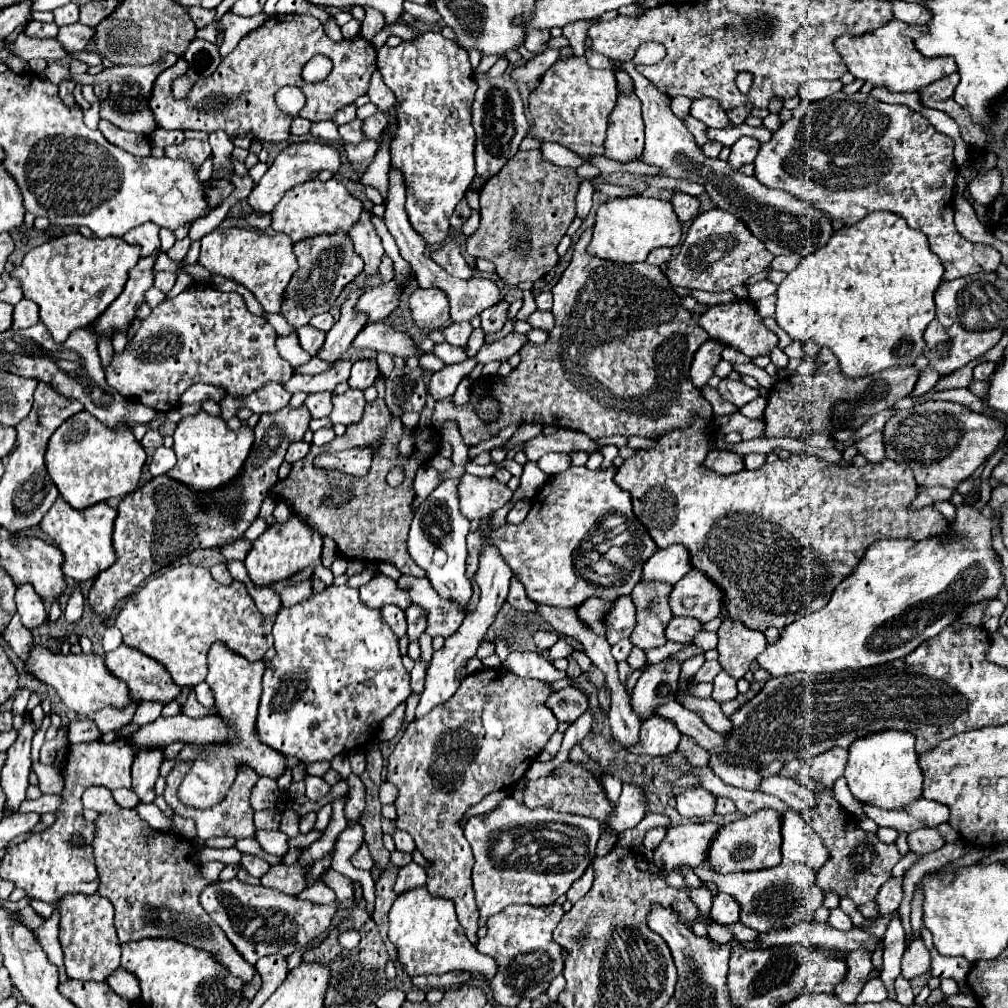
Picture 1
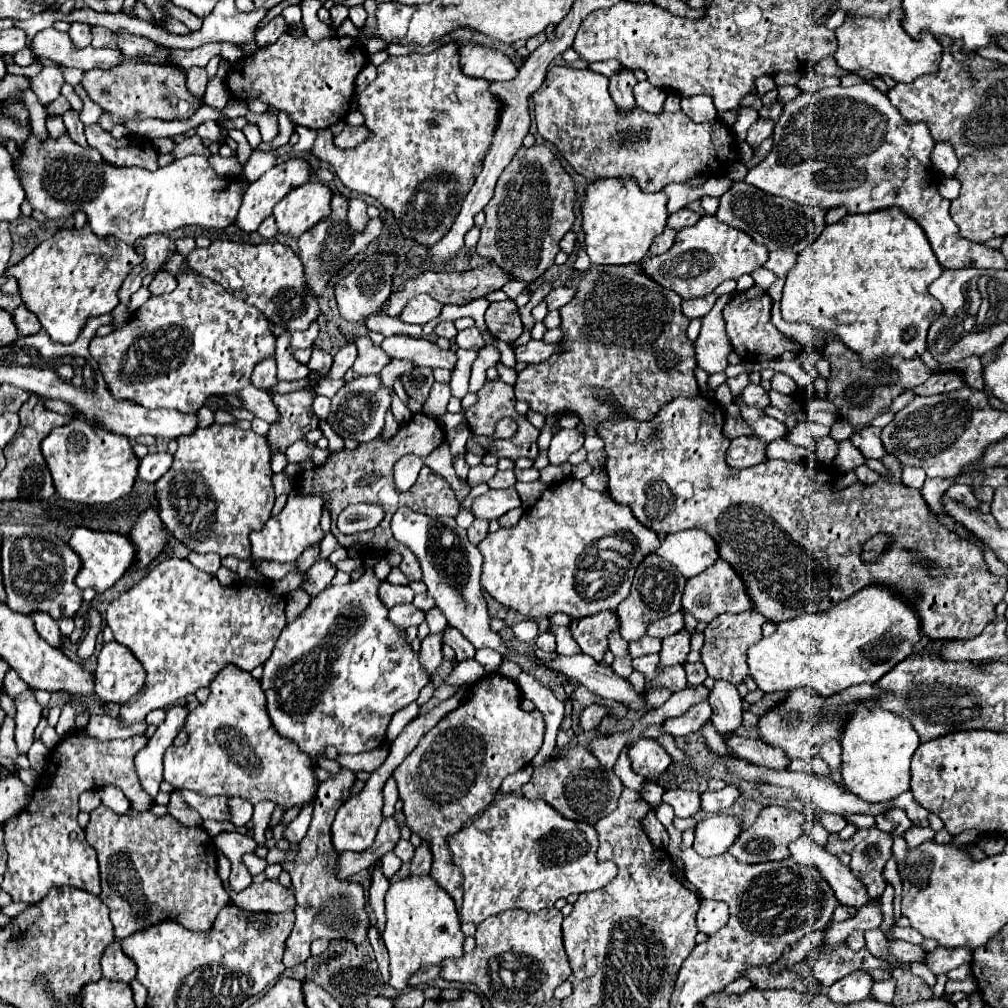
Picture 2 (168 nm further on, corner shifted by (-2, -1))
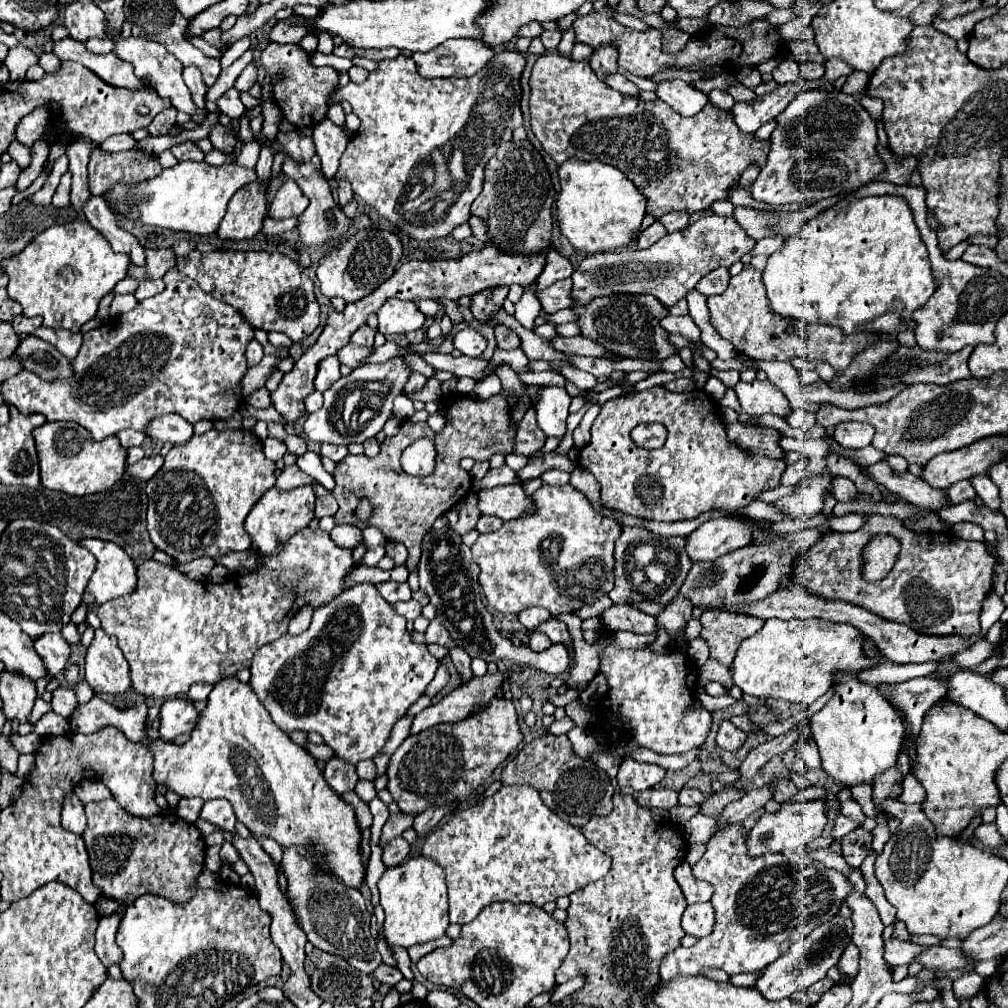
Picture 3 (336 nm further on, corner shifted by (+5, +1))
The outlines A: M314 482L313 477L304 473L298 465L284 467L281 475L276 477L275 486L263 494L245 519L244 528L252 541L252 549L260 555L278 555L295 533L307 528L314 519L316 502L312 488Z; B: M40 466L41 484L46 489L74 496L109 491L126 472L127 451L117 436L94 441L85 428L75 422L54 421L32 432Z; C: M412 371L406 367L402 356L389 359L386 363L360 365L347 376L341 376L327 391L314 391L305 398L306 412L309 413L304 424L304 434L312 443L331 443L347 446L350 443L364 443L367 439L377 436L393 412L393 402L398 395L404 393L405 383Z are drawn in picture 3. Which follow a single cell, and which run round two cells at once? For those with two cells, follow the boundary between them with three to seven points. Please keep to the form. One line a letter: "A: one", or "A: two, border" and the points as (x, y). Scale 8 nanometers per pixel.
A: two, border (311, 485), (304, 484), (281, 491), (274, 488)
B: one
C: two, border (322, 392), (323, 400), (321, 405), (309, 414)

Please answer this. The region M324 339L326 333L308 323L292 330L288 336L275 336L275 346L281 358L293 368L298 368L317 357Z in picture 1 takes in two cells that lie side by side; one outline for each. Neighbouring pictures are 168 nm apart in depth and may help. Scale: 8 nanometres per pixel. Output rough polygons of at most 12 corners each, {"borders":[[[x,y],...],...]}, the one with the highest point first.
{"borders":[[[309,323],[295,329],[302,348],[317,357],[326,333]],[[295,329],[275,336],[279,356],[293,368],[313,357],[302,348]]]}

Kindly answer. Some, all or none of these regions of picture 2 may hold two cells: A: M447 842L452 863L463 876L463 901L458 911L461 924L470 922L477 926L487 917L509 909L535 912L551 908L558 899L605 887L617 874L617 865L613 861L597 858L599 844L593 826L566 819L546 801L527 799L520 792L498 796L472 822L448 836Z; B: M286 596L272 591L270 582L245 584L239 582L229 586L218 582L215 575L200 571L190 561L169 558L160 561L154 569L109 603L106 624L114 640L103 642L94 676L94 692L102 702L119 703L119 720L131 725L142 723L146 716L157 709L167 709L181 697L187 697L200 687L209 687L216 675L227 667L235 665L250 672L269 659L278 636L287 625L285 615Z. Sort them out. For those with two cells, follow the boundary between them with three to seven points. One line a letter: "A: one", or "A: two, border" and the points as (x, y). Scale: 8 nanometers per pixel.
A: one
B: two, border (114, 640), (123, 644), (131, 652), (144, 672), (142, 688), (130, 696), (121, 706)

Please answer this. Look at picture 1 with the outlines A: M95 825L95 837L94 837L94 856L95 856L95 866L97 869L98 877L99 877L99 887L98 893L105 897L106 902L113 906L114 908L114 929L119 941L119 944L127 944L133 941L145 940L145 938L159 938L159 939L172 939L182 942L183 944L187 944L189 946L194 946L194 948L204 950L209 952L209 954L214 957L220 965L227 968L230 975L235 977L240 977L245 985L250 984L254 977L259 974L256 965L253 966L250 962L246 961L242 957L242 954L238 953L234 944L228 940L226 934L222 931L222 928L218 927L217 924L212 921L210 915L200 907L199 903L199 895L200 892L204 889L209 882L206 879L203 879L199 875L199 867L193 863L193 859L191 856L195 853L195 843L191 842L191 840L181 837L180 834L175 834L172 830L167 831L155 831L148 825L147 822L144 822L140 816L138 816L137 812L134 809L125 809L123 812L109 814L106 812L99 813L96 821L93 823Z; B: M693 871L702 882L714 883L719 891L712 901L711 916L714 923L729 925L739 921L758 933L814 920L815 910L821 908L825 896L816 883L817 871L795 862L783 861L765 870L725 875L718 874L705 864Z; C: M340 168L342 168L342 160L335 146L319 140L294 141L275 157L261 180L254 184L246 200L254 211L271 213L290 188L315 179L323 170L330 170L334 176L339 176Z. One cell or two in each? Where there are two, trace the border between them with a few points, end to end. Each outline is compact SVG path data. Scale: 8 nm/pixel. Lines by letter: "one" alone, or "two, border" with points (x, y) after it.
A: one
B: two, border (719, 893), (729, 893), (735, 897), (740, 907), (739, 921)
C: one

